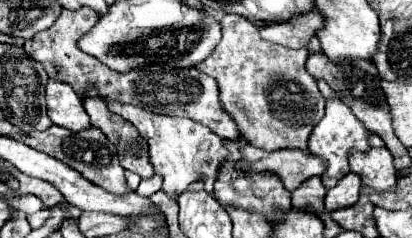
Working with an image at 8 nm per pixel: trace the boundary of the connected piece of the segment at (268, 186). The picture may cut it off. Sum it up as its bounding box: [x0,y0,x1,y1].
[215,138,291,220]

